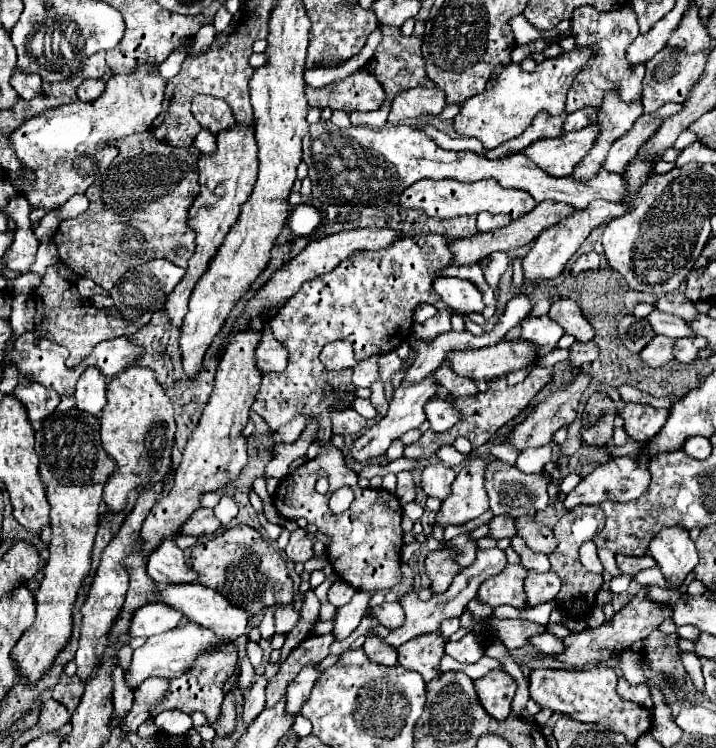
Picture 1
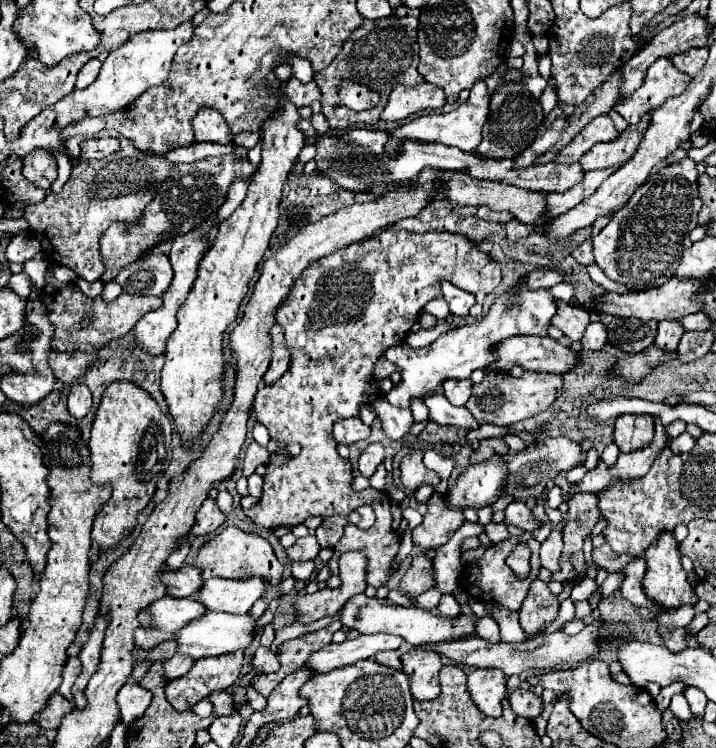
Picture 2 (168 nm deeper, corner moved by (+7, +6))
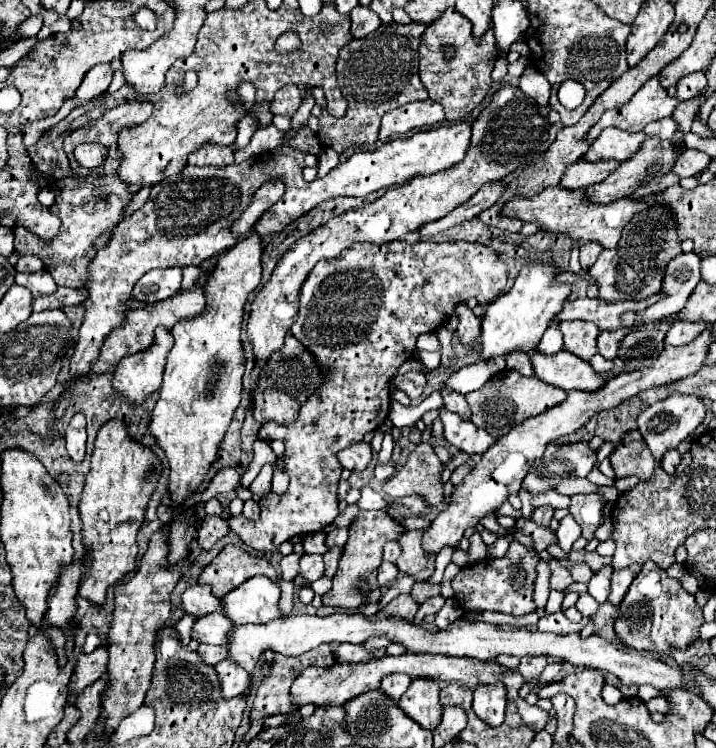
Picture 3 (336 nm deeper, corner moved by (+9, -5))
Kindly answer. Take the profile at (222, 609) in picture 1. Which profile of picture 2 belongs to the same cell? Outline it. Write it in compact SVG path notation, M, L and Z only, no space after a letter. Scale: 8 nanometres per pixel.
M209 578L197 592L197 600L207 610L213 610L213 612L245 614L263 592L265 592L265 584L259 578L247 578L239 582Z

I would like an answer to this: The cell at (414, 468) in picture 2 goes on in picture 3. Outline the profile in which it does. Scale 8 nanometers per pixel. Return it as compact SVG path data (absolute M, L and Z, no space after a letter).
M419 443L411 453L407 463L383 483L383 491L391 497L409 497L419 495L429 505L439 505L443 499L443 487L439 473L443 463L433 453L429 443Z

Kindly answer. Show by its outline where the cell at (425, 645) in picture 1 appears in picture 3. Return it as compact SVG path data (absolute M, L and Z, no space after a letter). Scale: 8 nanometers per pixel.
M415 679L409 691L405 691L405 695L397 701L397 705L423 729L433 731L441 723L443 713L439 703L439 691L439 683L421 683L421 679Z

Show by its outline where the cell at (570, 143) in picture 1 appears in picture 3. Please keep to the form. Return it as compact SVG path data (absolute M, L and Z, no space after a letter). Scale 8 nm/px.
M607 127L591 143L591 149L585 153L585 159L589 161L599 161L599 159L627 161L639 151L645 139L647 139L645 133L629 133L617 127Z

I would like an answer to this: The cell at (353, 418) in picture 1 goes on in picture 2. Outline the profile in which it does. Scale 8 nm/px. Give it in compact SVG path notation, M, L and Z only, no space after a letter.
M359 416L337 420L335 426L333 426L335 440L343 442L343 444L353 444L353 442L359 442L359 440L367 440L369 432L371 432L371 428L365 426Z

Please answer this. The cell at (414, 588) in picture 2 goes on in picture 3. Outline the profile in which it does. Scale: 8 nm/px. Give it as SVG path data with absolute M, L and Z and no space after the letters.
M399 595L391 603L387 603L379 613L375 613L371 617L371 621L385 619L385 617L397 617L397 619L403 619L403 621L413 621L417 609L419 609L419 605L413 601L411 595Z

